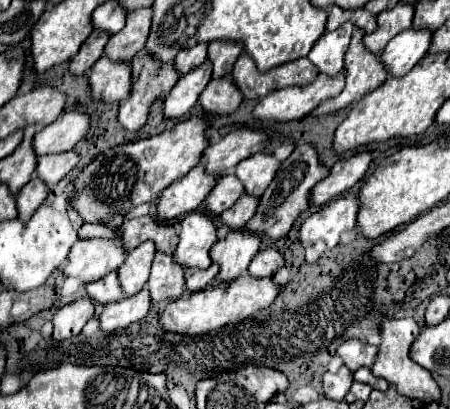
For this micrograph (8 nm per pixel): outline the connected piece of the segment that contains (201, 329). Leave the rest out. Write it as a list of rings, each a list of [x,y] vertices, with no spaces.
[[[240,275],[238,279],[224,283],[224,287],[214,285],[202,291],[192,293],[190,297],[180,297],[164,309],[160,317],[160,325],[164,331],[170,333],[184,333],[184,335],[202,335],[212,329],[220,329],[228,323],[244,321],[246,317],[254,315],[258,309],[270,307],[278,295],[278,283],[274,283],[274,277],[266,279],[254,279],[250,275]]]

